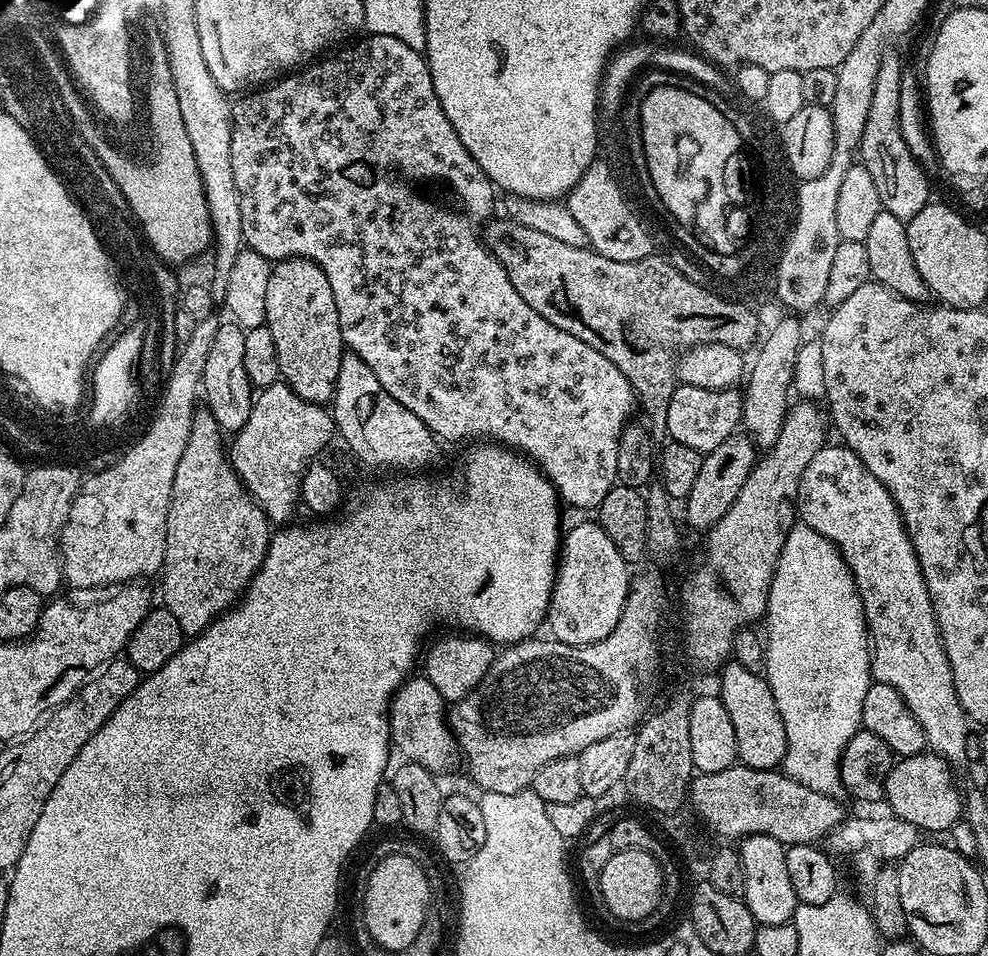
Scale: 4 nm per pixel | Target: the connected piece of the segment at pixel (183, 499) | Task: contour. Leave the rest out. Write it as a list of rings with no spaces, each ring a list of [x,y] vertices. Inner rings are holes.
[[[193,411],[190,438],[174,470],[170,510],[166,518],[166,550],[162,569],[164,581],[160,584],[160,592],[164,595],[163,607],[174,614],[174,618],[178,618],[178,626],[182,626],[188,638],[195,638],[205,632],[241,599],[248,583],[256,577],[256,571],[262,566],[270,539],[270,521],[251,492],[244,487],[240,476],[232,469],[226,444],[220,441],[220,425],[210,411],[200,411]]]

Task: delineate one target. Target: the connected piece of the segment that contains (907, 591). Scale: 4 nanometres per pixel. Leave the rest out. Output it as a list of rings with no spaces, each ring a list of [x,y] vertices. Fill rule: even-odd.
[[[846,446],[839,447],[821,448],[800,476],[800,485],[796,491],[799,519],[806,527],[835,544],[848,564],[848,569],[852,571],[864,607],[864,622],[868,625],[873,681],[894,686],[894,690],[902,694],[914,718],[918,718],[927,747],[931,751],[944,757],[953,766],[963,765],[966,761],[966,738],[970,735],[970,721],[964,715],[964,708],[958,702],[958,694],[954,690],[954,678],[944,653],[944,644],[940,641],[940,628],[932,612],[932,599],[926,590],[924,575],[912,539],[908,537],[904,520],[900,516],[900,508],[886,486],[882,486],[882,482],[878,482],[878,478],[866,470],[855,452]]]

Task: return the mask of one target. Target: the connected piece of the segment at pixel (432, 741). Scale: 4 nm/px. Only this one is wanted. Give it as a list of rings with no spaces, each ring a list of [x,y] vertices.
[[[409,678],[404,681],[403,684],[400,685],[400,689],[396,691],[396,695],[392,697],[392,703],[390,705],[390,715],[388,717],[388,726],[390,729],[390,740],[394,745],[395,751],[396,748],[401,752],[403,759],[405,761],[411,762],[413,764],[421,764],[422,766],[426,766],[430,771],[435,772],[437,774],[443,773],[442,770],[444,768],[444,763],[447,762],[448,759],[452,756],[452,748],[454,749],[453,741],[450,739],[450,724],[446,719],[446,712],[444,716],[444,708],[446,708],[446,702],[442,698],[442,694],[438,694],[438,690],[435,686],[433,686],[432,681],[427,678],[419,678],[420,680],[416,680],[417,678]]]

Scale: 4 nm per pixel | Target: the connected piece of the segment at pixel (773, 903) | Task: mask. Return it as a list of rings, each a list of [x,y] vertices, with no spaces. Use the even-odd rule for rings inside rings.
[[[746,836],[739,841],[738,851],[744,867],[742,899],[757,925],[787,924],[798,905],[794,886],[790,886],[790,870],[786,870],[786,848],[773,836]]]

